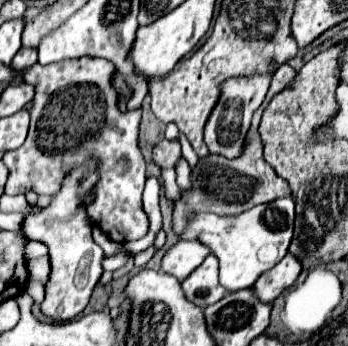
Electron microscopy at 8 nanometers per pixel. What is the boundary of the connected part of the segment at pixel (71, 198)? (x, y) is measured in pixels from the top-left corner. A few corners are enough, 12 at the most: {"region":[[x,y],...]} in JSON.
{"region":[[97,160],[69,170],[61,190],[23,222],[49,248],[41,314],[81,314],[101,278],[103,250],[85,208]]}

